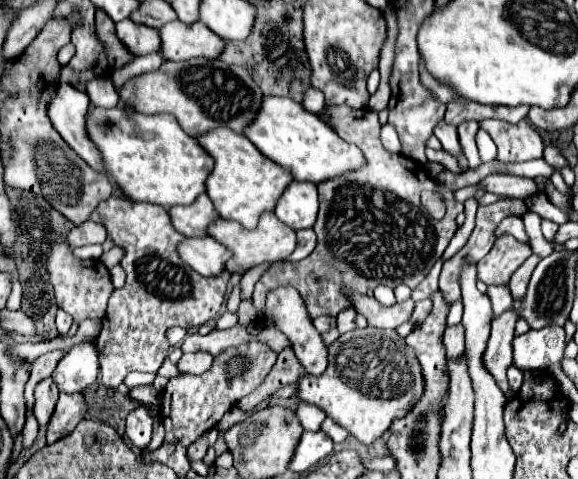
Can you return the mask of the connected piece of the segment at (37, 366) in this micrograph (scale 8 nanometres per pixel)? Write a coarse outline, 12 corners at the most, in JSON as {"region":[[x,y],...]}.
{"region":[[51,351],[31,363],[25,385],[27,411],[33,411],[35,385],[51,377],[63,351]]}

